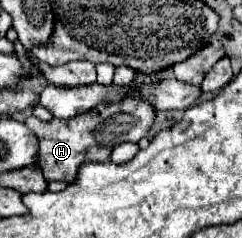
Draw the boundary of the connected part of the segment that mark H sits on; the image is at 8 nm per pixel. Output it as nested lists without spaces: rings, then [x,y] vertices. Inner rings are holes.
[[[136,73],[136,81],[130,83],[130,93],[122,97],[120,101],[110,101],[104,105],[96,105],[96,109],[88,113],[80,113],[72,119],[50,119],[40,121],[34,115],[26,119],[26,125],[36,133],[40,141],[40,153],[38,153],[38,165],[46,177],[46,181],[68,181],[72,183],[78,175],[78,169],[82,163],[88,161],[108,161],[112,147],[120,145],[124,141],[138,143],[146,133],[150,131],[156,109],[150,101],[144,101],[138,95],[140,85],[156,85],[160,83],[158,73]]]

